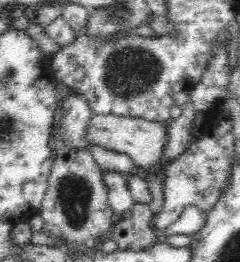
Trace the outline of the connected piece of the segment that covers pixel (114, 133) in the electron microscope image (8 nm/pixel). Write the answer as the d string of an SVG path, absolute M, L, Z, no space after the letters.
M92 114L86 127L89 145L98 145L119 154L127 154L134 161L135 166L146 170L155 170L158 167L166 137L164 123L115 114Z

